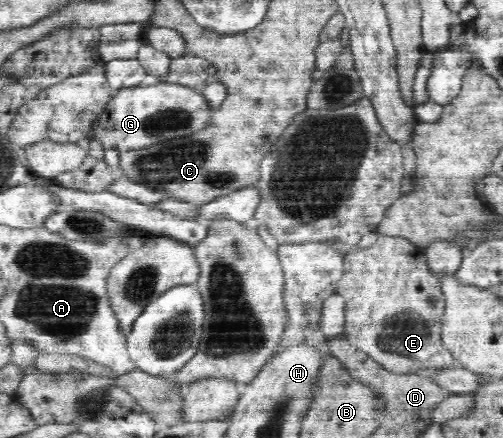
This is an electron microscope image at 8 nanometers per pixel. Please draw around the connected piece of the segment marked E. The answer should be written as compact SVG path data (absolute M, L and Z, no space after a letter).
M378 235L371 247L348 252L344 266L343 275L336 284L336 292L345 300L346 330L343 334L352 346L367 352L386 370L394 372L459 367L459 363L452 359L440 340L445 311L444 282L428 271L421 248L412 246L412 243L400 237Z

